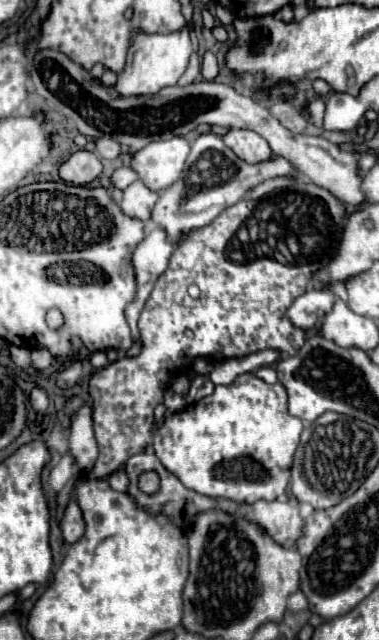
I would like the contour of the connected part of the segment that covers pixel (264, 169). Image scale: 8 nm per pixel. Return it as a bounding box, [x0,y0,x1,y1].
[151,132,299,242]

